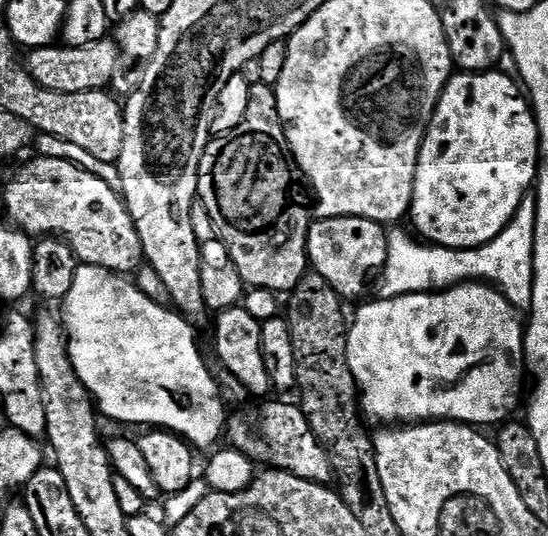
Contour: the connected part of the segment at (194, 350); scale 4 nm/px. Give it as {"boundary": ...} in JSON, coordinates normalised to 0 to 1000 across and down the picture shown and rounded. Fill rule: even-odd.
{"boundary":[[[146,493],[141,521],[133,521],[133,535],[111,569],[126,662],[148,715],[155,715],[166,731],[179,769],[190,780],[195,776],[224,793],[268,793],[261,797],[321,808],[358,840],[385,841],[401,828],[418,784],[418,769],[407,757],[411,743],[401,713],[378,690],[363,660],[363,644],[356,638],[358,608],[332,584],[305,573],[266,554],[252,530],[230,515],[206,511],[175,494]]]}

